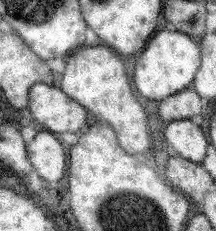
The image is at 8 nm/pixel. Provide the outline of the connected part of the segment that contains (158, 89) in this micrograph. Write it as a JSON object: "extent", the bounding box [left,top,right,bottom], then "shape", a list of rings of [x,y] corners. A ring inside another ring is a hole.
{"extent":[134,27,200,101],"shape":[[[172,27],[159,31],[138,56],[134,69],[134,86],[146,101],[162,101],[178,91],[192,88],[194,75],[200,70],[200,47],[185,33],[172,33]]]}

